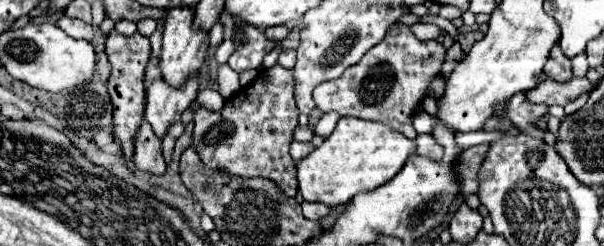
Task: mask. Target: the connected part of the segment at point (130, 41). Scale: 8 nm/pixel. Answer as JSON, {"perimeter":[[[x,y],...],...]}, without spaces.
{"perimeter":[[[109,33],[107,37],[107,47],[105,53],[111,63],[111,75],[109,75],[109,95],[113,103],[113,123],[115,123],[115,139],[121,143],[121,149],[125,157],[133,155],[133,139],[137,135],[137,125],[141,125],[143,113],[145,113],[145,87],[143,87],[143,75],[145,67],[151,55],[151,45],[149,39],[143,37],[141,33],[135,33],[131,37],[119,35],[119,33]]]}

